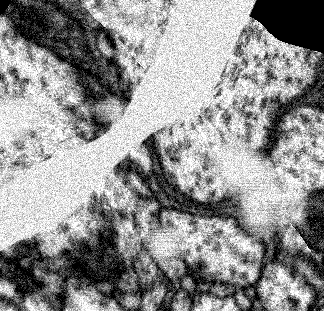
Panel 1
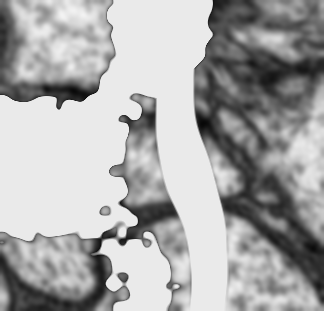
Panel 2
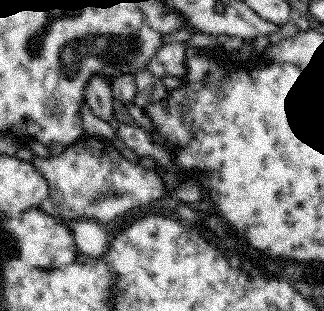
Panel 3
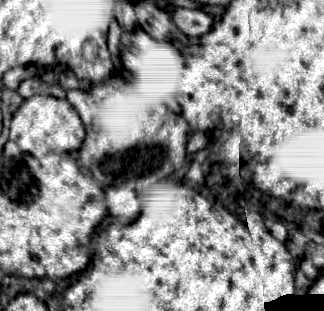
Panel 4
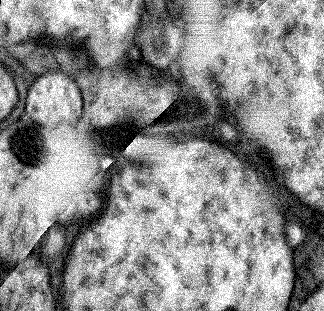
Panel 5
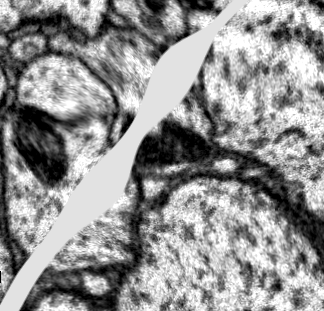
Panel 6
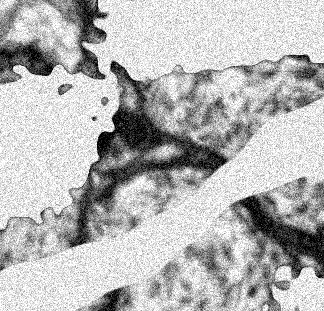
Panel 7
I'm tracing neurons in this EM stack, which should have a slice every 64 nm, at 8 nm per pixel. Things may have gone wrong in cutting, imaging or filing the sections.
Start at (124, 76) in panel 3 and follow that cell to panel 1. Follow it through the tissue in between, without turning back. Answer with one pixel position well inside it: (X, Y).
(151, 300)

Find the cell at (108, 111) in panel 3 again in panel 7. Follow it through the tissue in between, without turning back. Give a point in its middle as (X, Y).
(88, 0)

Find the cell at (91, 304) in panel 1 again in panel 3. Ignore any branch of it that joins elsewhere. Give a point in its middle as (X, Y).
(168, 62)

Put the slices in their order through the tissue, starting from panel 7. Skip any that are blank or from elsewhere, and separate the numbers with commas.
7, 6, 5, 4, 3, 2, 1

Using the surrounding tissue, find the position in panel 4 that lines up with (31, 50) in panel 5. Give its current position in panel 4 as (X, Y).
(19, 75)

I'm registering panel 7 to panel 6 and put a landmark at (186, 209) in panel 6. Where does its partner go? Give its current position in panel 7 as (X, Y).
(134, 205)

